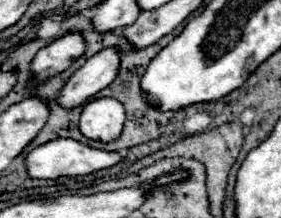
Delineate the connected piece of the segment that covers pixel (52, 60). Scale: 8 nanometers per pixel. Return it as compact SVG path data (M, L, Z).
M67 32L65 36L53 40L45 48L37 52L33 58L31 70L39 82L47 80L49 76L55 76L71 66L73 60L77 60L85 52L85 36L83 32Z

